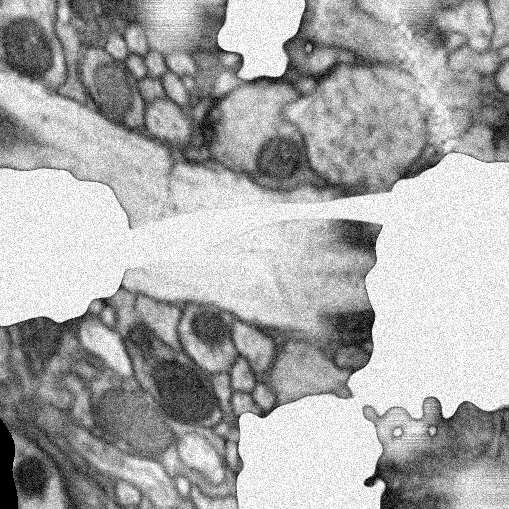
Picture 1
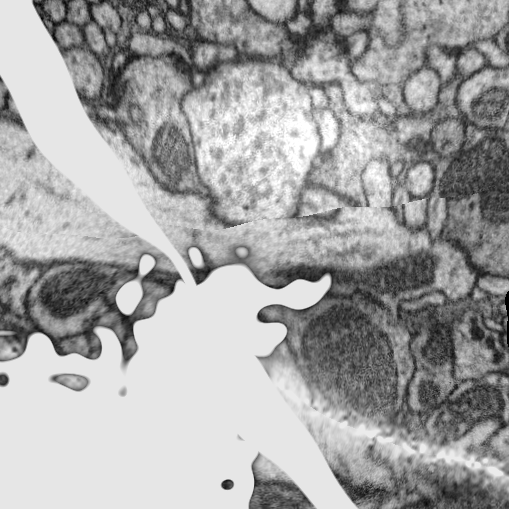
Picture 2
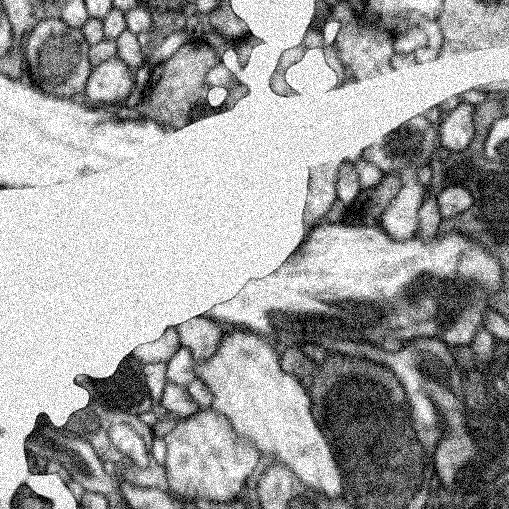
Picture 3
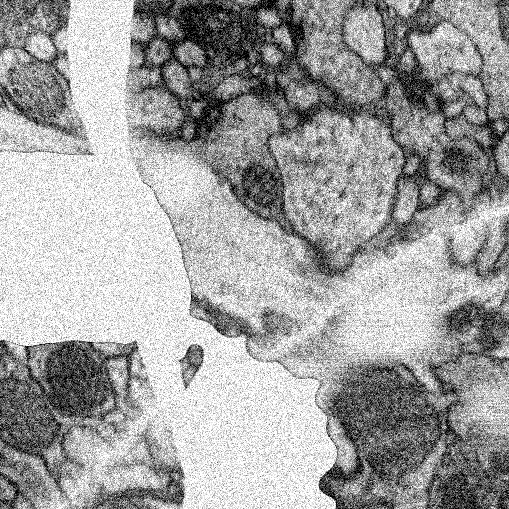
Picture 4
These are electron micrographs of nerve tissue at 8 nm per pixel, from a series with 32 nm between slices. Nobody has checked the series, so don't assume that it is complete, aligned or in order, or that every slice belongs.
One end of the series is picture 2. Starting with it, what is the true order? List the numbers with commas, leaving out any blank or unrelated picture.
2, 1, 4, 3

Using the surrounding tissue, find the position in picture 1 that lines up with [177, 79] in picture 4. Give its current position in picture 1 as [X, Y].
[174, 89]

